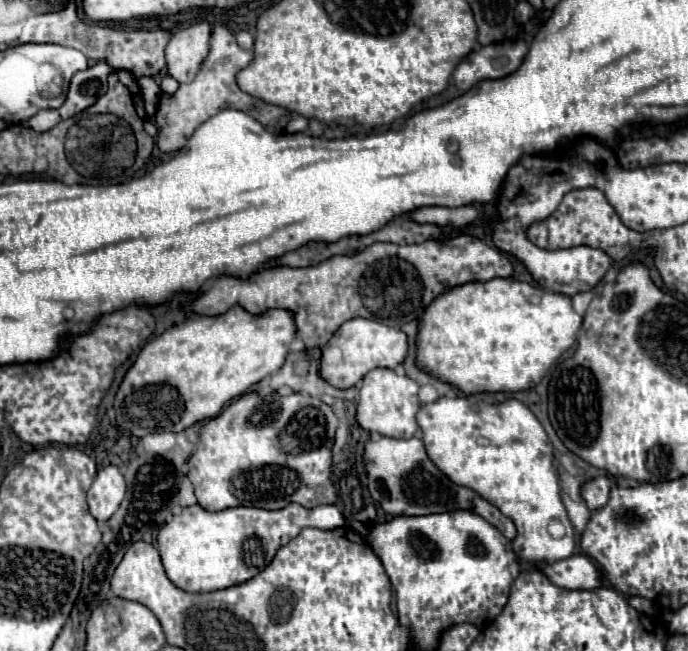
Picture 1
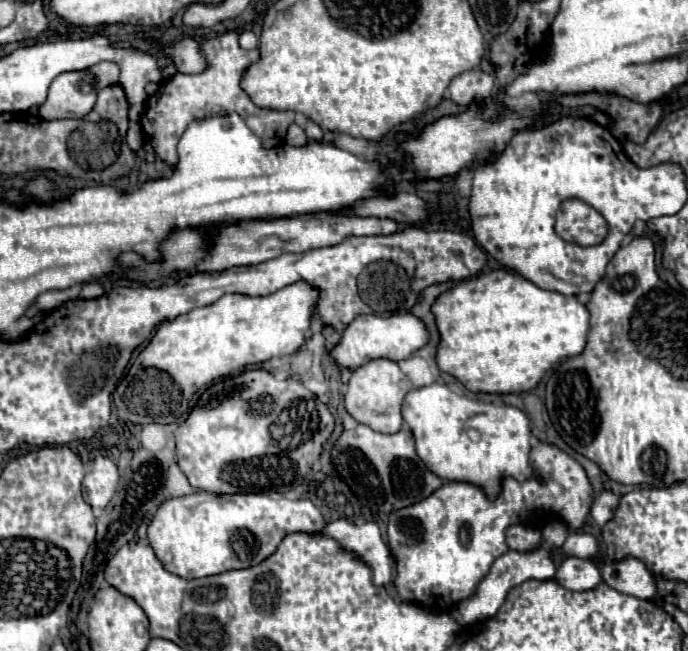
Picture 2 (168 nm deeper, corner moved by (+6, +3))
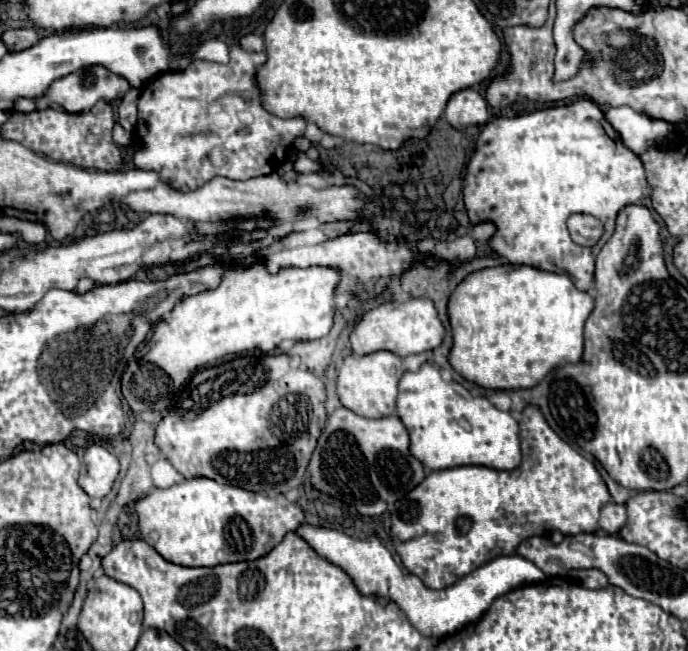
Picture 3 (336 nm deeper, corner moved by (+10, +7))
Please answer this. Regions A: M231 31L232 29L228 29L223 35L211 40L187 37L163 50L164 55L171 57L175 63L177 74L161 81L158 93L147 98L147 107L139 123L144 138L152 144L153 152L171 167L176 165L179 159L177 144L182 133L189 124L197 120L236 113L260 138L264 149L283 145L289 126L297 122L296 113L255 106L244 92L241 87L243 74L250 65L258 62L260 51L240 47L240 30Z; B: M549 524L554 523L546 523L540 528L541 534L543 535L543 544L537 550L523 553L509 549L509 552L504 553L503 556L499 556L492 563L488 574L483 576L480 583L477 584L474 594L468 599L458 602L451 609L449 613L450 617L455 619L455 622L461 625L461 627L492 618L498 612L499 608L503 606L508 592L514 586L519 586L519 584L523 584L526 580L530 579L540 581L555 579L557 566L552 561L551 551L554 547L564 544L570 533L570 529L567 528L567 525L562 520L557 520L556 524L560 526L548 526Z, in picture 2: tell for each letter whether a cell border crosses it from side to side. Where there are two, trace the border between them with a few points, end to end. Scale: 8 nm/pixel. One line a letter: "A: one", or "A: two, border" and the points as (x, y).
A: two, border (202, 40), (200, 46), (208, 66), (199, 73), (177, 72)
B: one

